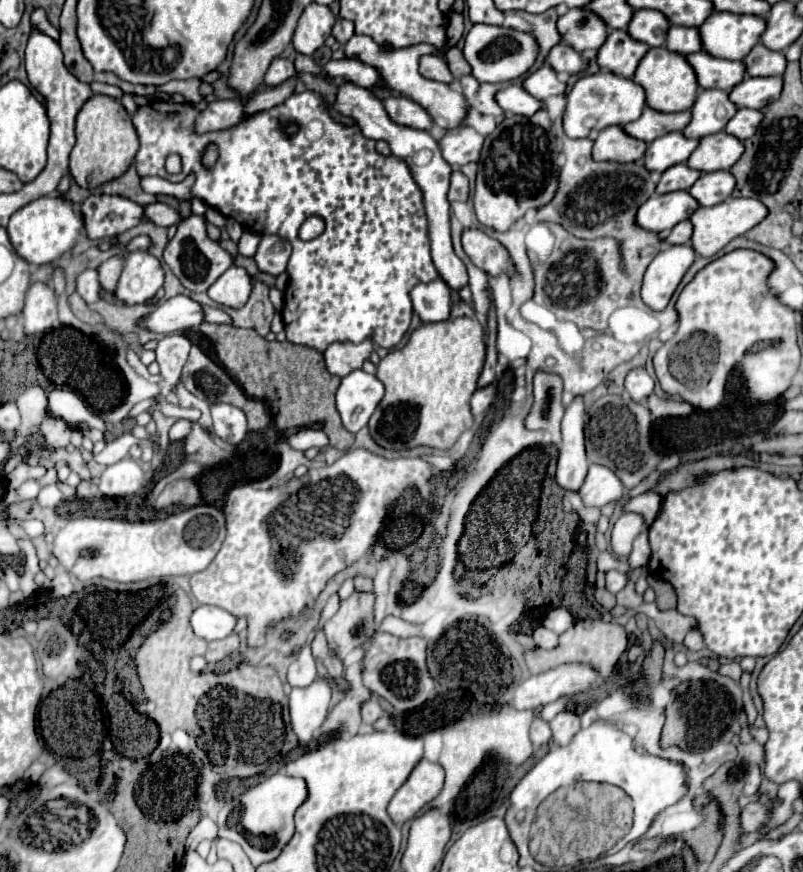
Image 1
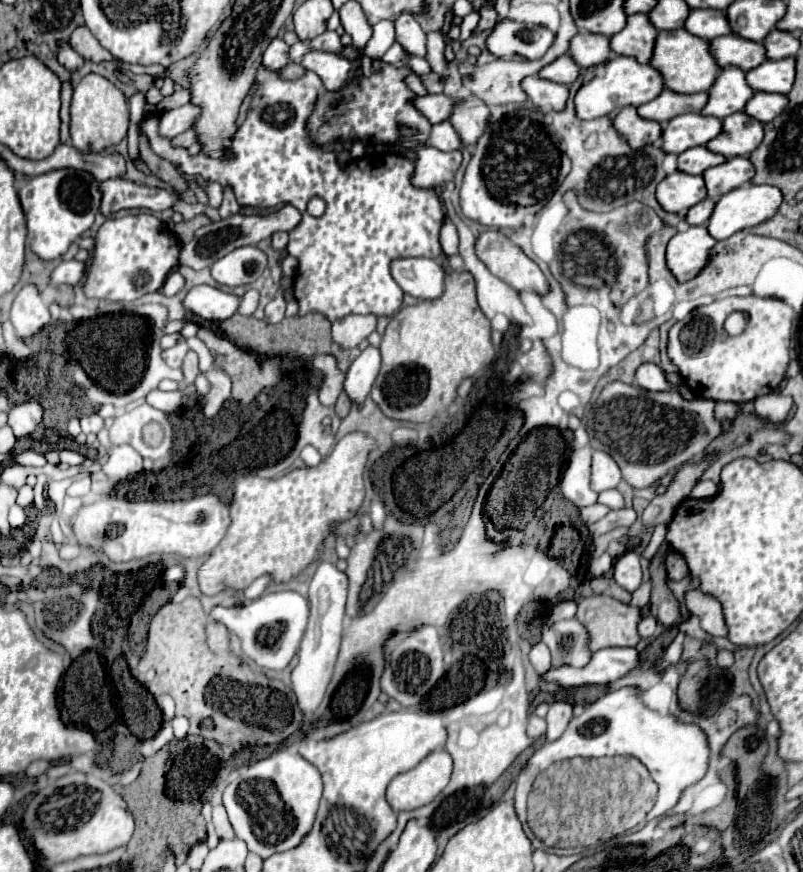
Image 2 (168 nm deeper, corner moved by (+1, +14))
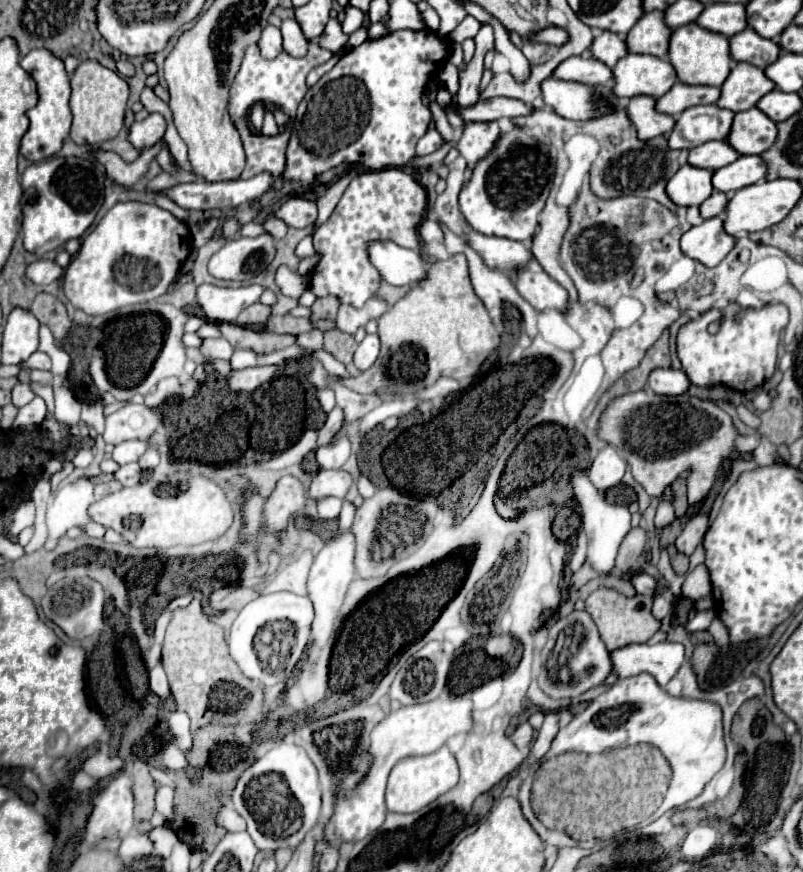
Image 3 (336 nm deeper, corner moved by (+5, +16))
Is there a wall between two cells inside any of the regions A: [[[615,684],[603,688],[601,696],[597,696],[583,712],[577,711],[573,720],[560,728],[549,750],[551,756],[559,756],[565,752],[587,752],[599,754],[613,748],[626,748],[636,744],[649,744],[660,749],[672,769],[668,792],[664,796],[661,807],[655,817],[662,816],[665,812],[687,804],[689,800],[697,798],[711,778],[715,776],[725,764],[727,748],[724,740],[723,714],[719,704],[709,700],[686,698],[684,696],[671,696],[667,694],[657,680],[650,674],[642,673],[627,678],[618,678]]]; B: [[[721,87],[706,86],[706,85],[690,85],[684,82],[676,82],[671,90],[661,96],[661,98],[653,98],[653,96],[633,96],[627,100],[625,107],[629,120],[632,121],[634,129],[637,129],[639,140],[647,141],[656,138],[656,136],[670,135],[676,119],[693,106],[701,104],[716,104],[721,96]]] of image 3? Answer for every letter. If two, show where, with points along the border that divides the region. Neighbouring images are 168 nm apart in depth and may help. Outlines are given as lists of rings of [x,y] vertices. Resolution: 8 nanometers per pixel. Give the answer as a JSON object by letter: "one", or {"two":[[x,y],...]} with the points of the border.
{"A":"one","B":{"two":[[658,98],[655,108],[661,112],[669,113],[676,118]]}}

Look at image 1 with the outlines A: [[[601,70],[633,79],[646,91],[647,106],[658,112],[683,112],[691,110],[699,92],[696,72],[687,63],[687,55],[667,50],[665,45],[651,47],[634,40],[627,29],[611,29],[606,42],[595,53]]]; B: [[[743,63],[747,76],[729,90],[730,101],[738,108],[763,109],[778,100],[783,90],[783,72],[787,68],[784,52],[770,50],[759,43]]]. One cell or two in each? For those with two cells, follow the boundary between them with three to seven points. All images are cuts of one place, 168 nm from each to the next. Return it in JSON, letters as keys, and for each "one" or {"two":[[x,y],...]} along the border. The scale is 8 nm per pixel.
{"A":{"two":[[650,46],[637,65],[633,78]]},"B":{"two":[[747,75],[765,76],[782,75]]}}

